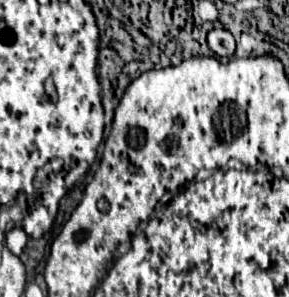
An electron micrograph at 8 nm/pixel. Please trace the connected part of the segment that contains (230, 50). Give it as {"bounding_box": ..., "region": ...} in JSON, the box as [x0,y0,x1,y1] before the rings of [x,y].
{"bounding_box":[208,28,236,58],"region":[[[214,28],[208,32],[208,46],[216,56],[222,56],[222,58],[230,58],[236,50],[234,36],[224,28]]]}

